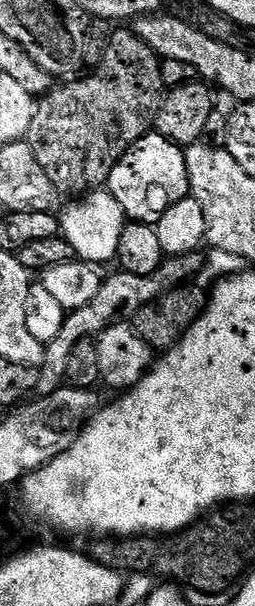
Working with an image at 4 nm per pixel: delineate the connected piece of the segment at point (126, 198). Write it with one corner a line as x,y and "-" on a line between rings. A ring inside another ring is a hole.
147,133
122,154
122,160
110,174
108,190
116,201
120,201
120,209
124,209
127,220
156,225
176,201
190,195
185,150
160,134

